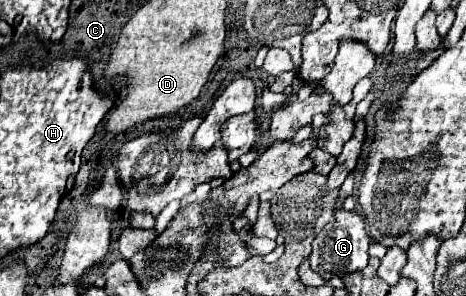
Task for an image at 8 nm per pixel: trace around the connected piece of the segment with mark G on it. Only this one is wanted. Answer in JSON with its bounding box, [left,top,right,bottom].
[308,210,370,280]

